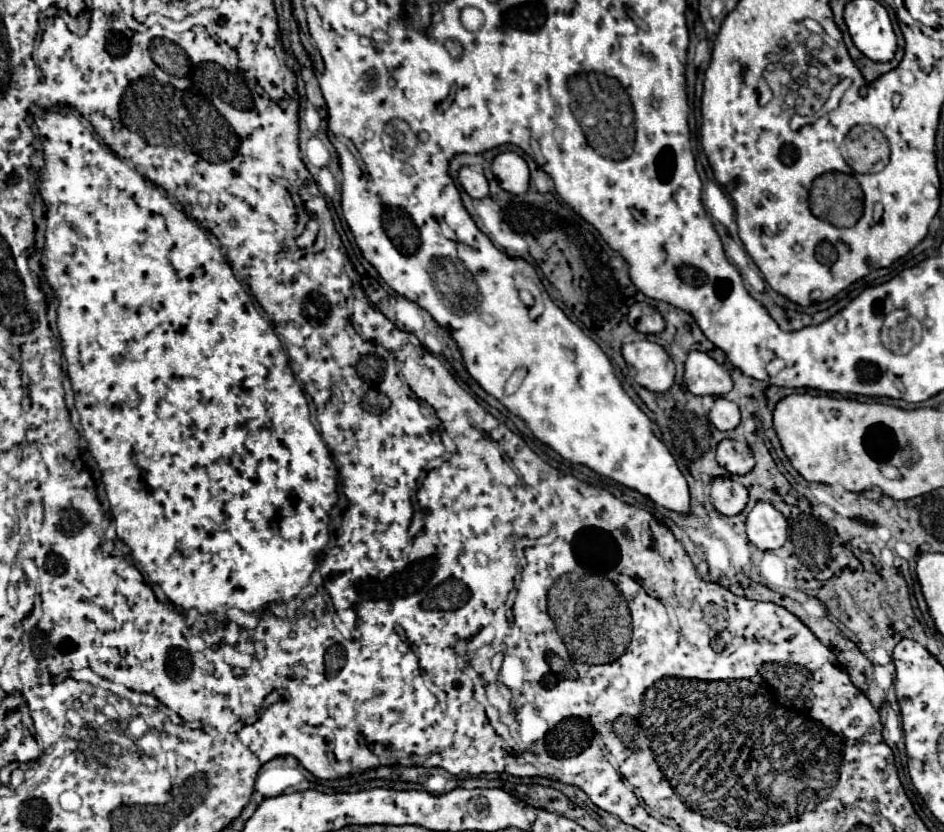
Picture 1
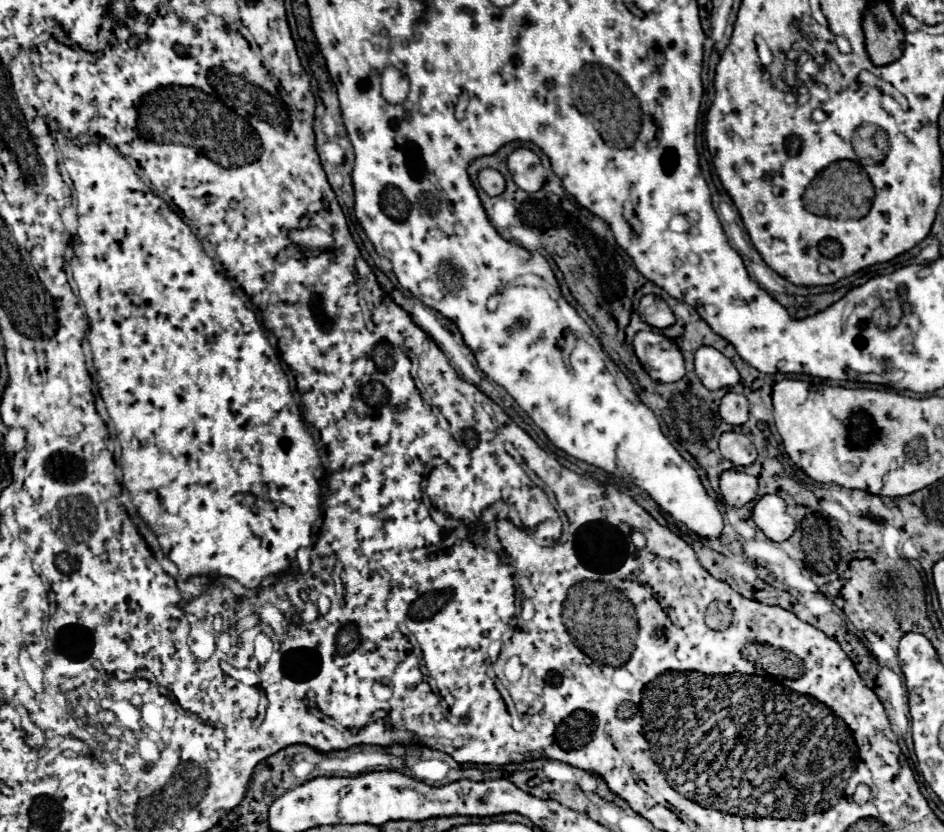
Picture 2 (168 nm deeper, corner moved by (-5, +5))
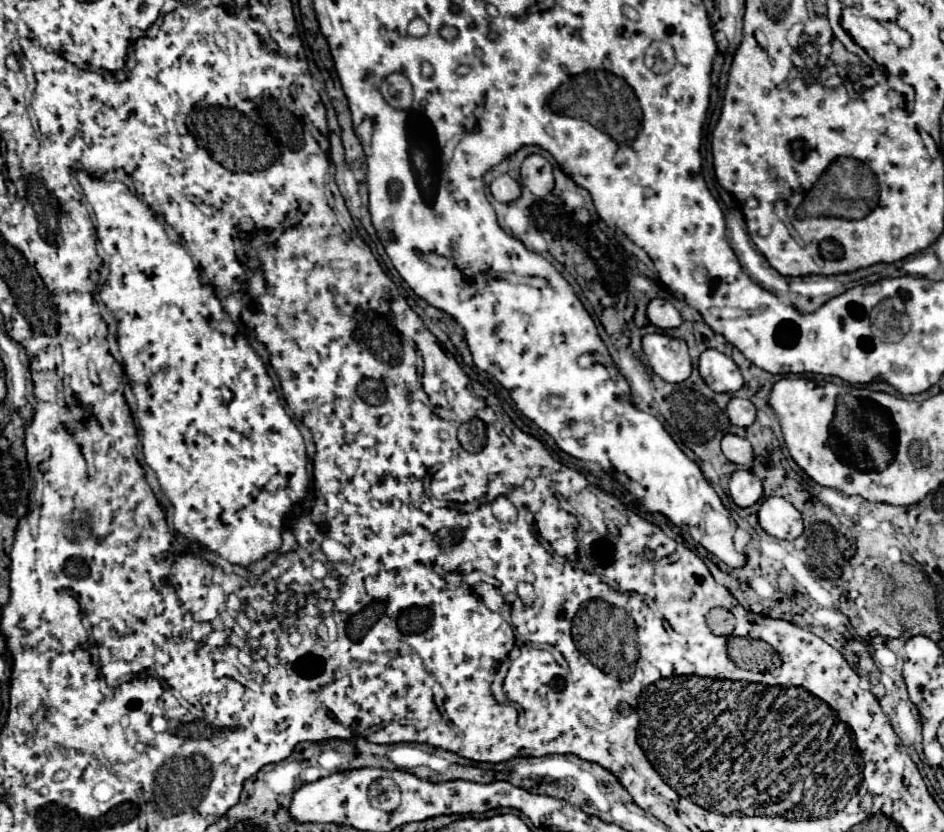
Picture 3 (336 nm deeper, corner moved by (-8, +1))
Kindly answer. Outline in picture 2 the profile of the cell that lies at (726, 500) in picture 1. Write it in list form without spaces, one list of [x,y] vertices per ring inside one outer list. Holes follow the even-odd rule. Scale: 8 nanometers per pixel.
[[[736,468],[722,472],[720,476],[720,492],[726,504],[740,508],[746,506],[756,498],[758,482],[754,476],[748,476],[744,472],[738,472]]]

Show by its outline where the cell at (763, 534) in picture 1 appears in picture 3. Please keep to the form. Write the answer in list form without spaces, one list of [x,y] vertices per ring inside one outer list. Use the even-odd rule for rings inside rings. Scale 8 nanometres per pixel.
[[[765,498],[759,508],[761,528],[781,540],[795,540],[803,532],[803,518],[799,510],[785,498]]]

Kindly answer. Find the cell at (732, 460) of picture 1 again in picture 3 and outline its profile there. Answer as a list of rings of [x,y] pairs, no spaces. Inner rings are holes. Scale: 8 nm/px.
[[[727,434],[721,440],[721,450],[735,464],[751,464],[753,462],[753,448],[751,448],[747,438],[741,438],[741,436],[735,436],[735,434]]]

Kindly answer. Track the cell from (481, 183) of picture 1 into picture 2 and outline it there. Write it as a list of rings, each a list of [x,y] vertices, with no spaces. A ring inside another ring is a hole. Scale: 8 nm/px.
[[[484,168],[478,172],[478,184],[488,196],[498,196],[504,192],[504,176],[492,168]]]

